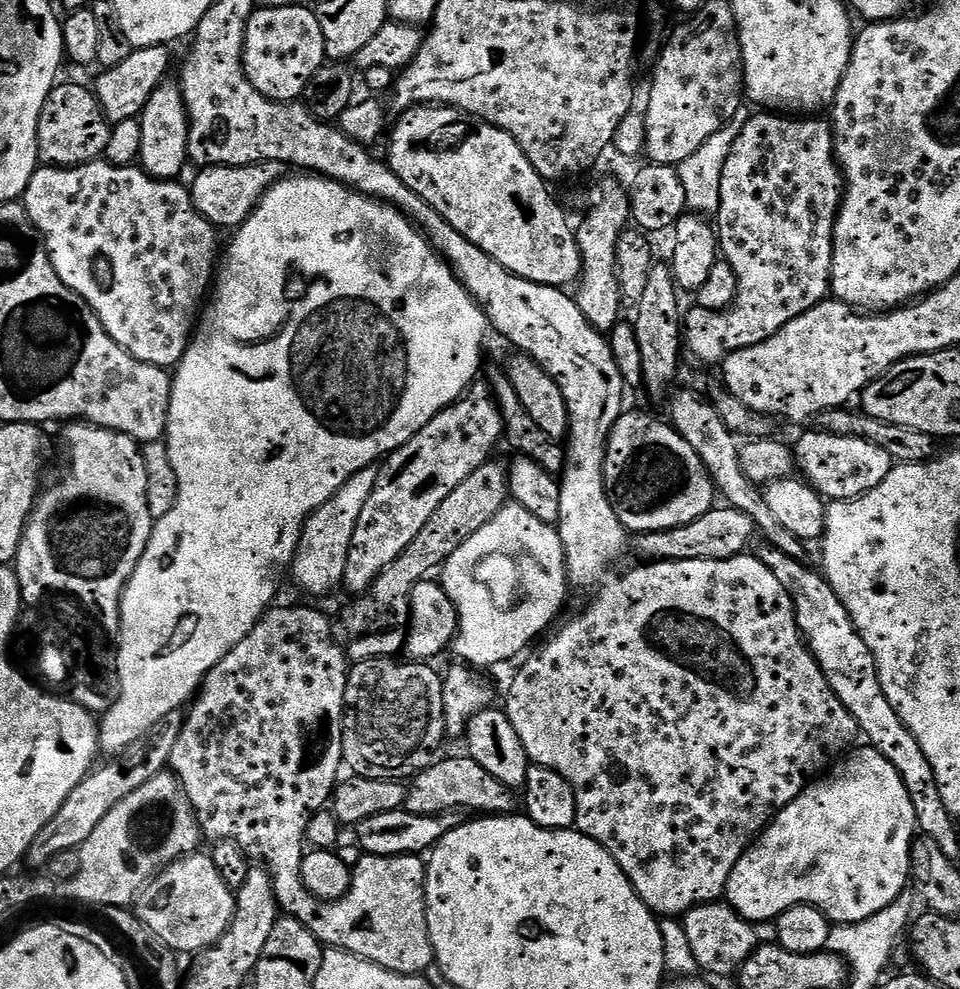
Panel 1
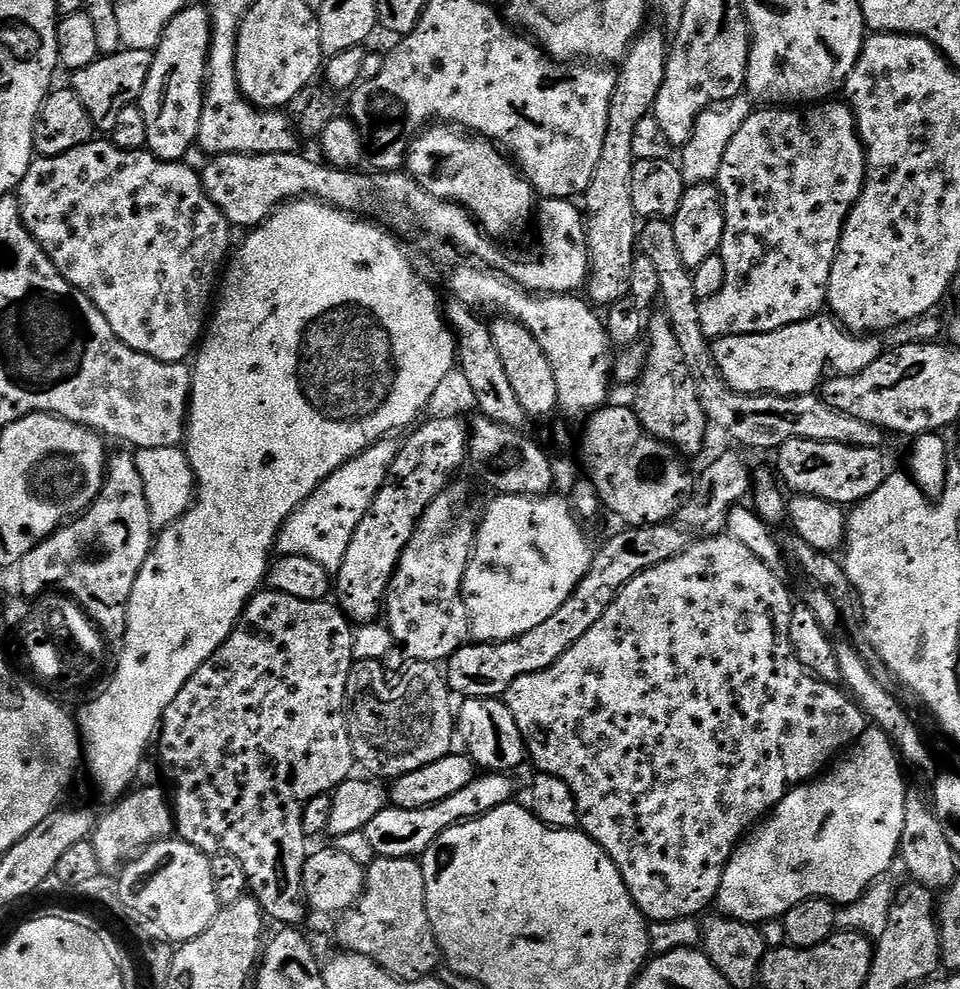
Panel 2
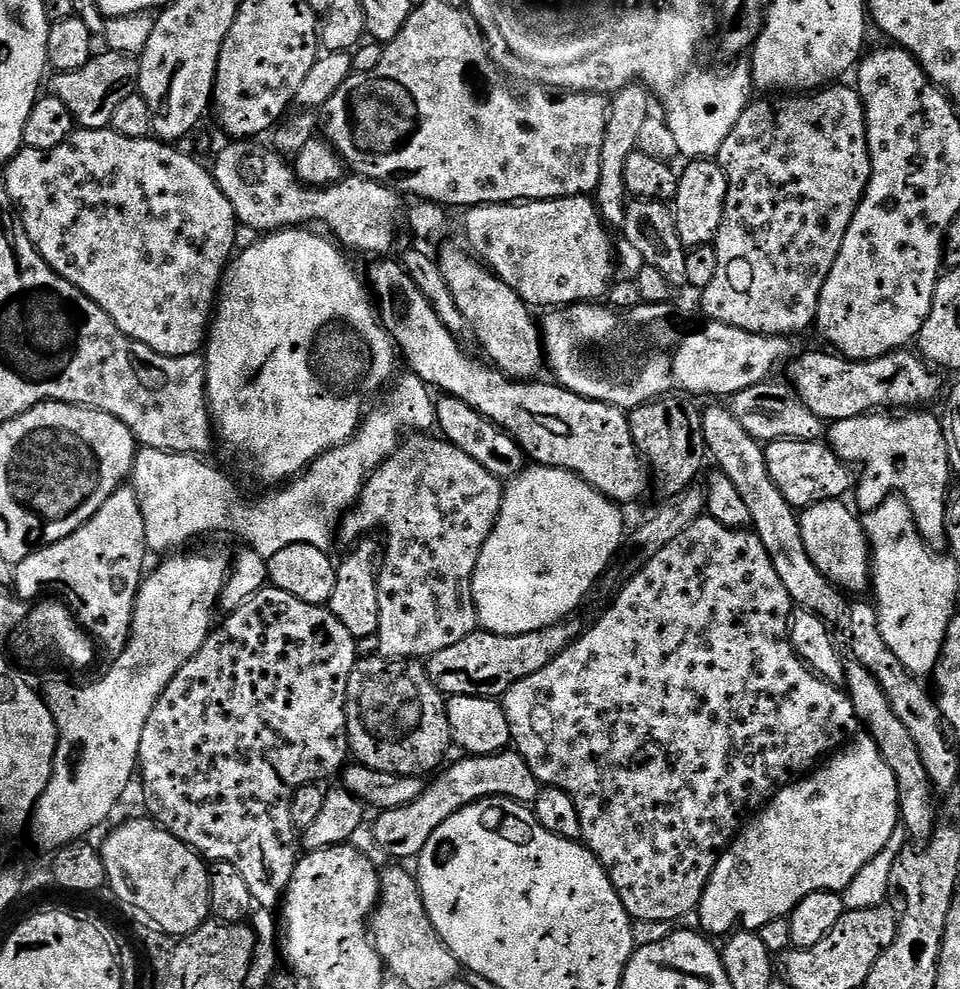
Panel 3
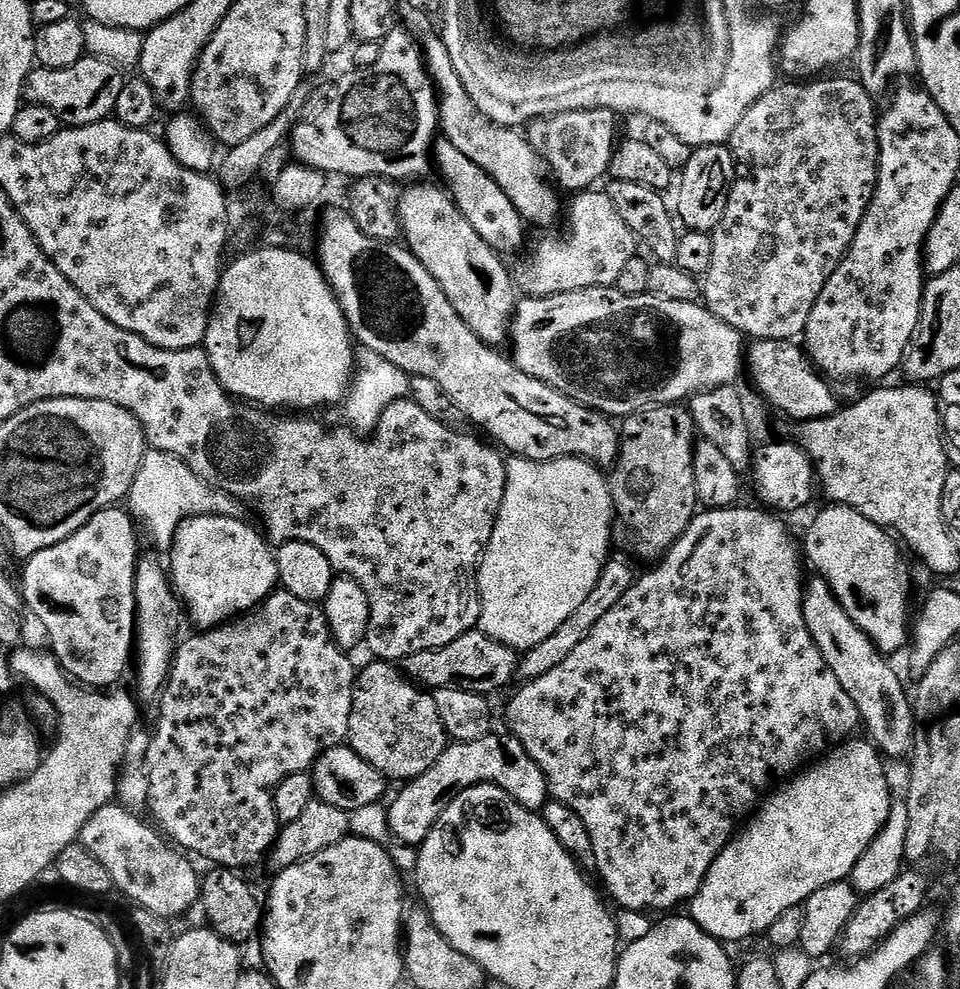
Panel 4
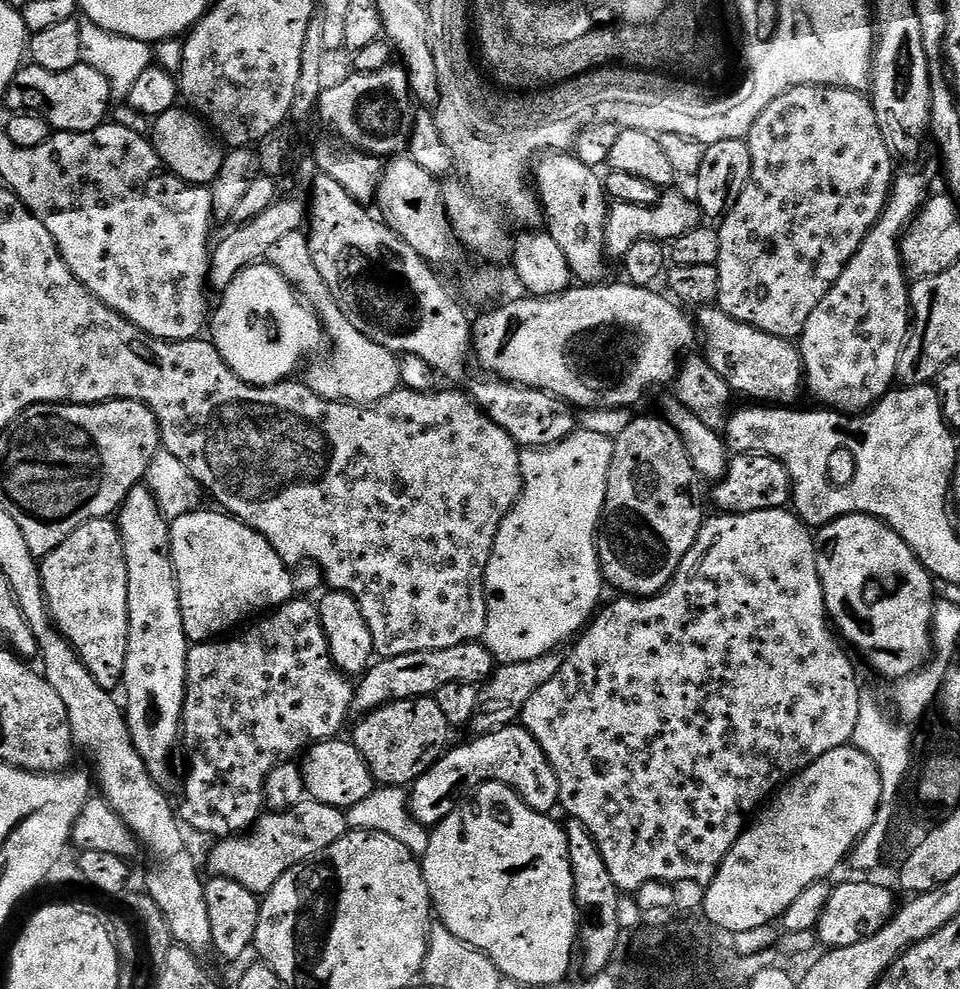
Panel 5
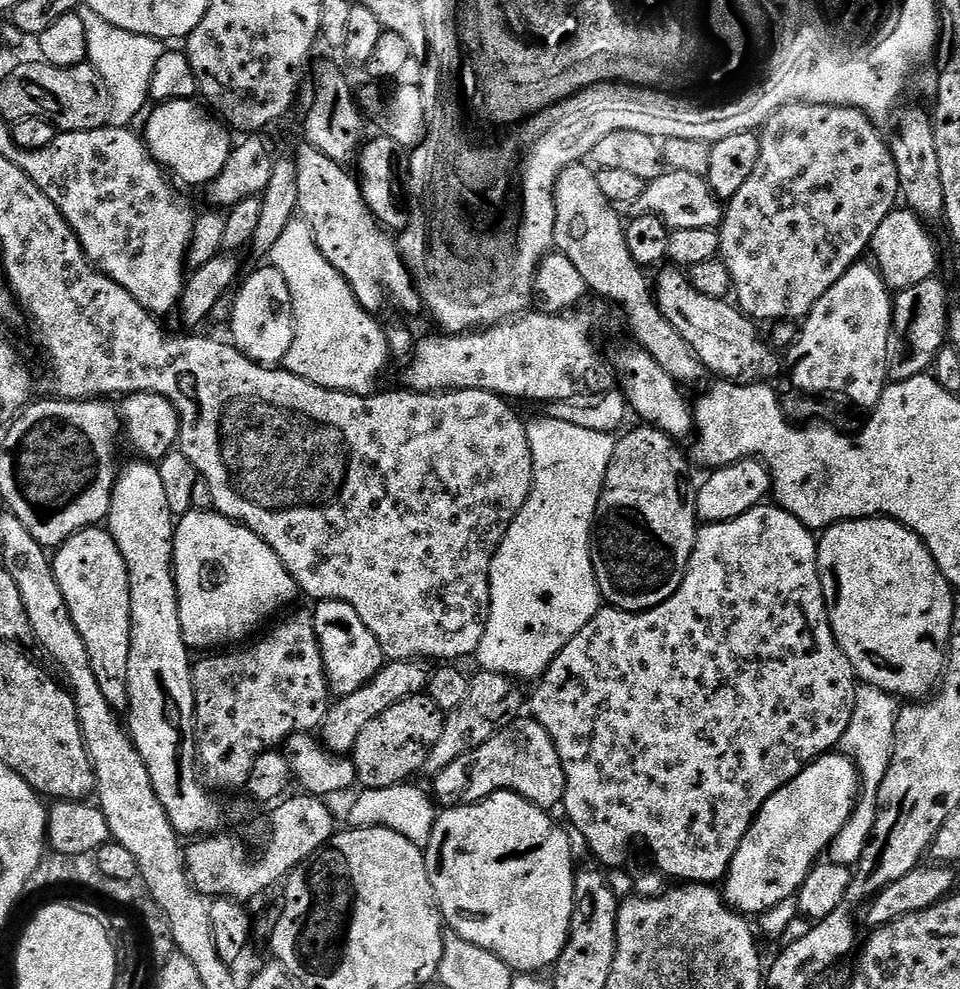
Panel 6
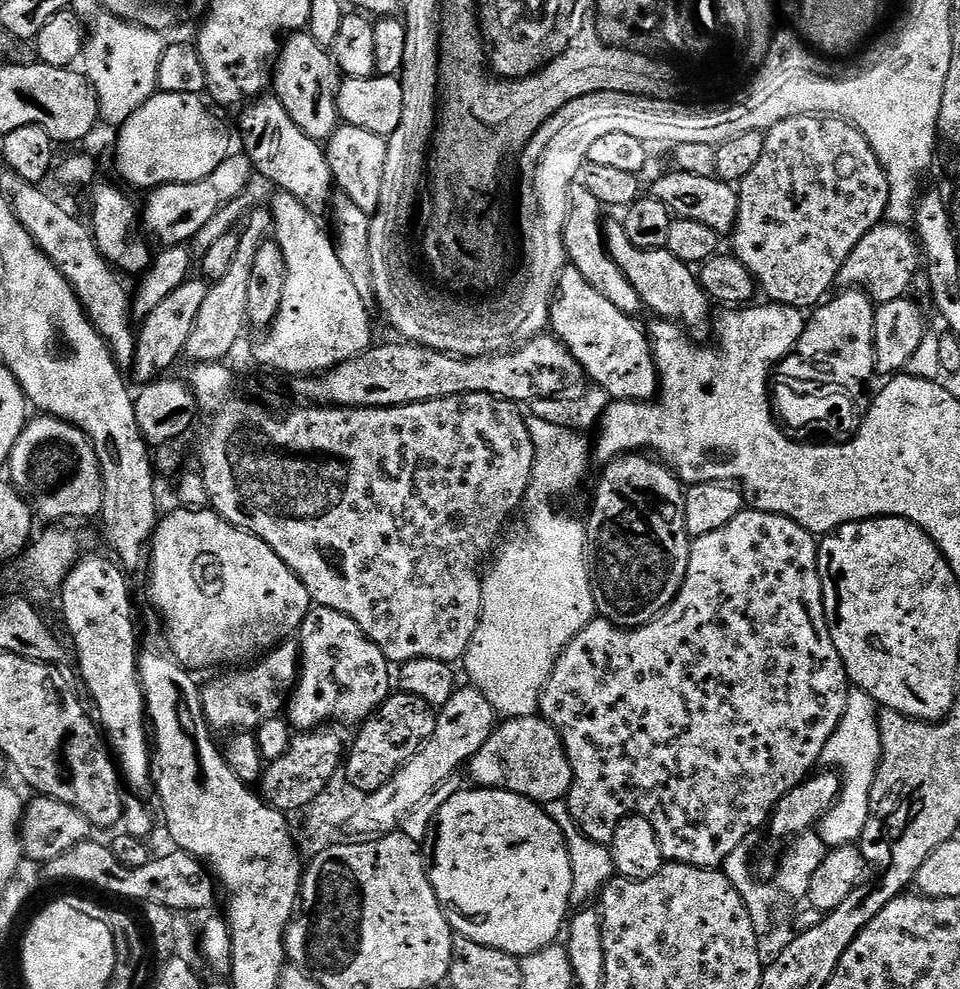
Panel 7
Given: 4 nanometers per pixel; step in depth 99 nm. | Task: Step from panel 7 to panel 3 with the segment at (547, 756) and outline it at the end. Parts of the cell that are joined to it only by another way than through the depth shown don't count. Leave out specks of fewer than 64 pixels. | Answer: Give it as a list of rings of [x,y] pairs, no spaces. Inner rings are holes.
[[[505,750],[503,752],[495,752],[489,756],[469,756],[465,755],[464,760],[457,762],[453,768],[445,767],[439,773],[440,781],[436,785],[429,787],[418,799],[410,802],[401,808],[389,808],[381,811],[380,816],[376,820],[376,840],[380,843],[380,848],[388,856],[393,856],[393,861],[408,862],[411,858],[419,857],[420,852],[426,846],[426,842],[430,842],[430,834],[434,834],[434,830],[438,830],[438,826],[442,826],[442,822],[446,822],[446,818],[450,818],[459,808],[464,808],[468,804],[472,804],[475,800],[486,800],[493,796],[502,796],[506,800],[517,800],[519,804],[525,806],[535,805],[538,794],[542,787],[540,779],[537,778],[530,770],[530,766],[515,750]]]

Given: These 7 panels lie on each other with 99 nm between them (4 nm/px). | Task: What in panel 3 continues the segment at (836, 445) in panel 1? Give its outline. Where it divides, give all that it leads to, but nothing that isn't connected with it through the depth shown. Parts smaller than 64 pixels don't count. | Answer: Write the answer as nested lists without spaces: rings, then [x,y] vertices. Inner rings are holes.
[[[769,440],[764,457],[770,470],[770,478],[774,478],[774,486],[782,490],[786,502],[797,510],[814,506],[818,502],[839,500],[847,497],[854,488],[854,472],[833,448],[824,442],[802,442],[801,440]]]

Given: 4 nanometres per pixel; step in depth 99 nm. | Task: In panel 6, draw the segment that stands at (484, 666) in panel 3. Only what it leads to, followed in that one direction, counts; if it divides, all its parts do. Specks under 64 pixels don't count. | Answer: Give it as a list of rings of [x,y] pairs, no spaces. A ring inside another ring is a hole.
[[[394,660],[385,663],[378,675],[370,678],[366,686],[362,686],[362,690],[354,690],[354,694],[333,699],[329,703],[324,723],[318,729],[320,743],[331,755],[348,756],[358,742],[358,734],[362,734],[362,730],[366,730],[367,724],[374,722],[378,714],[390,710],[390,706],[398,706],[398,702],[406,698],[419,696],[425,691],[430,675],[430,668],[426,665],[424,660]]]

